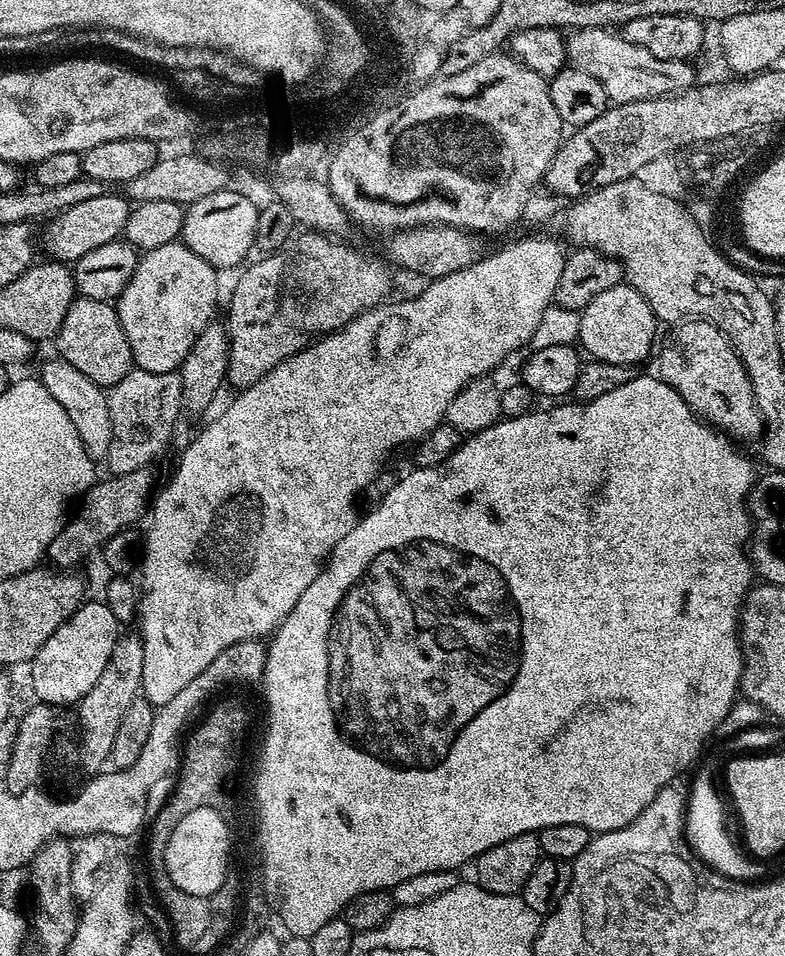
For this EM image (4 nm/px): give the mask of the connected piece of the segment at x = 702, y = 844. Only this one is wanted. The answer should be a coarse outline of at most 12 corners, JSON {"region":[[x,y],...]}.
{"region":[[706,762],[686,798],[685,843],[736,882],[765,873],[734,844]]}

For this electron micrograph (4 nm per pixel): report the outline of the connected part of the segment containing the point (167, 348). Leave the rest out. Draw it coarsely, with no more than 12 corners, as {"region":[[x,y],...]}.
{"region":[[182,242],[139,257],[114,301],[135,367],[179,369],[221,303]]}

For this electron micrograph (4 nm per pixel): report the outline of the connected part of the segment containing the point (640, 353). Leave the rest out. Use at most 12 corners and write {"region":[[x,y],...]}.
{"region":[[621,282],[580,313],[593,360],[640,366],[658,321]]}

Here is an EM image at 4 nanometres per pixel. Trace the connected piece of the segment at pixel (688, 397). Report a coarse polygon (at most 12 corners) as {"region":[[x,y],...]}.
{"region":[[708,320],[662,340],[659,379],[733,441],[764,419],[740,356]]}

